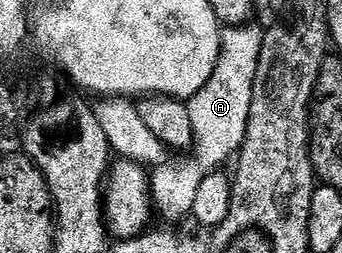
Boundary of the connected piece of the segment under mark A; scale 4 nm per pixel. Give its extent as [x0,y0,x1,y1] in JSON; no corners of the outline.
[149,24,262,221]

